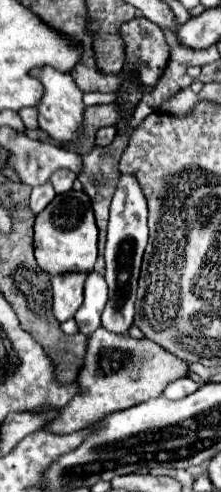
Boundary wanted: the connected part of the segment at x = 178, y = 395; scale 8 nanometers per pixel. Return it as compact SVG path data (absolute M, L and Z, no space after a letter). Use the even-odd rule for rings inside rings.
M177 379L175 383L169 383L163 391L163 395L167 399L183 399L191 393L195 393L199 389L199 385L193 379Z

